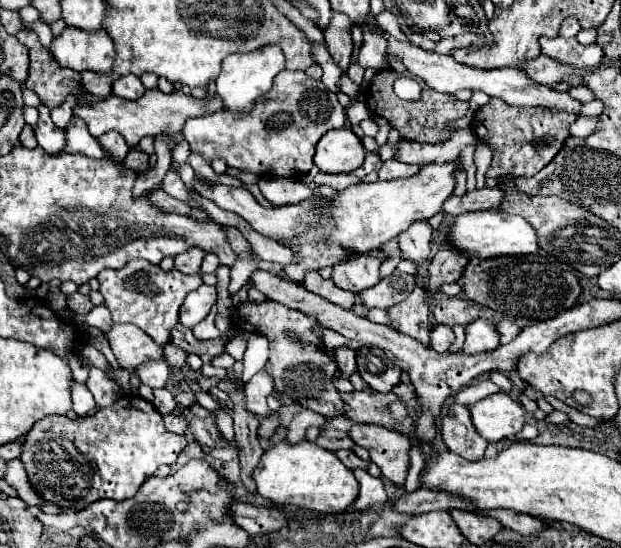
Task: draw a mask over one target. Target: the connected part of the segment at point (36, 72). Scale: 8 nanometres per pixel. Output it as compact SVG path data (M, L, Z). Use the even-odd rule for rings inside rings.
M21 30L17 34L17 40L27 46L31 58L29 78L25 86L41 98L41 104L45 104L47 108L57 108L69 94L79 96L81 92L85 92L85 88L81 86L81 74L71 68L59 66L53 54L39 44L39 38L33 30Z

